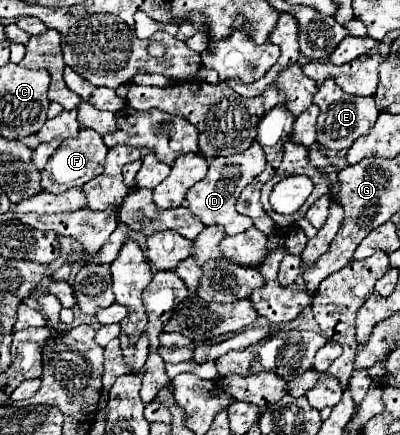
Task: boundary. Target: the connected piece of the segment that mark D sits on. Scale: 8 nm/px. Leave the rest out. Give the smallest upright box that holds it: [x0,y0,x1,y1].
[185,143,265,235]

